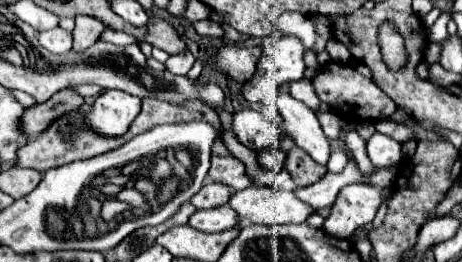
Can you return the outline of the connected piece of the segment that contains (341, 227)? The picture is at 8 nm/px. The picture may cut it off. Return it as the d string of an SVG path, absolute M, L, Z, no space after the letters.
M381 169L365 183L351 183L339 191L331 215L323 223L323 231L331 237L349 237L357 227L371 223L377 215L379 205L383 203L383 189L391 189L395 175L387 169Z

